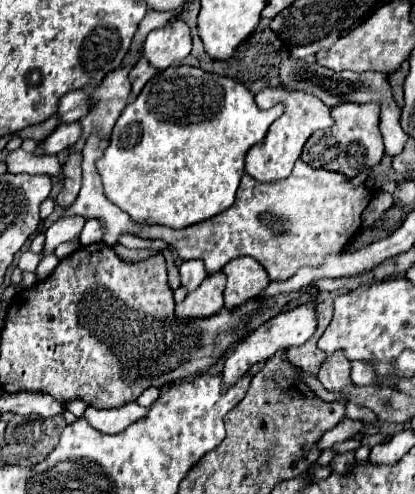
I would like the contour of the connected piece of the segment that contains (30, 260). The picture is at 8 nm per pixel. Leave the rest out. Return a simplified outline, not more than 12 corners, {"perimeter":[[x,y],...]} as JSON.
{"perimeter":[[21,252],[18,268],[35,272],[41,254]]}

